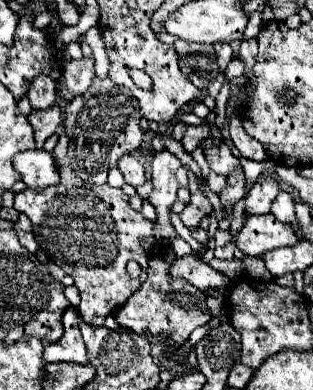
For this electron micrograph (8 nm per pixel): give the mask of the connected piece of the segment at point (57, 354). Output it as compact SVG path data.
M69 308L63 314L63 336L57 342L43 342L43 362L87 362L87 350L79 334L79 314Z

